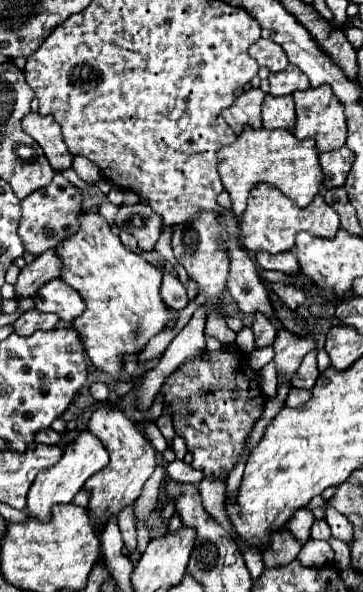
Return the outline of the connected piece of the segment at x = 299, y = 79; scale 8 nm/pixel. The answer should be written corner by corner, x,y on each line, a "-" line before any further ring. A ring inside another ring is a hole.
289,65
285,71
279,73
269,73
269,83
271,83
271,91
269,95
273,97
283,97
283,95
291,95
293,91
303,91
309,85
307,75
299,73
299,69
295,69
293,65

